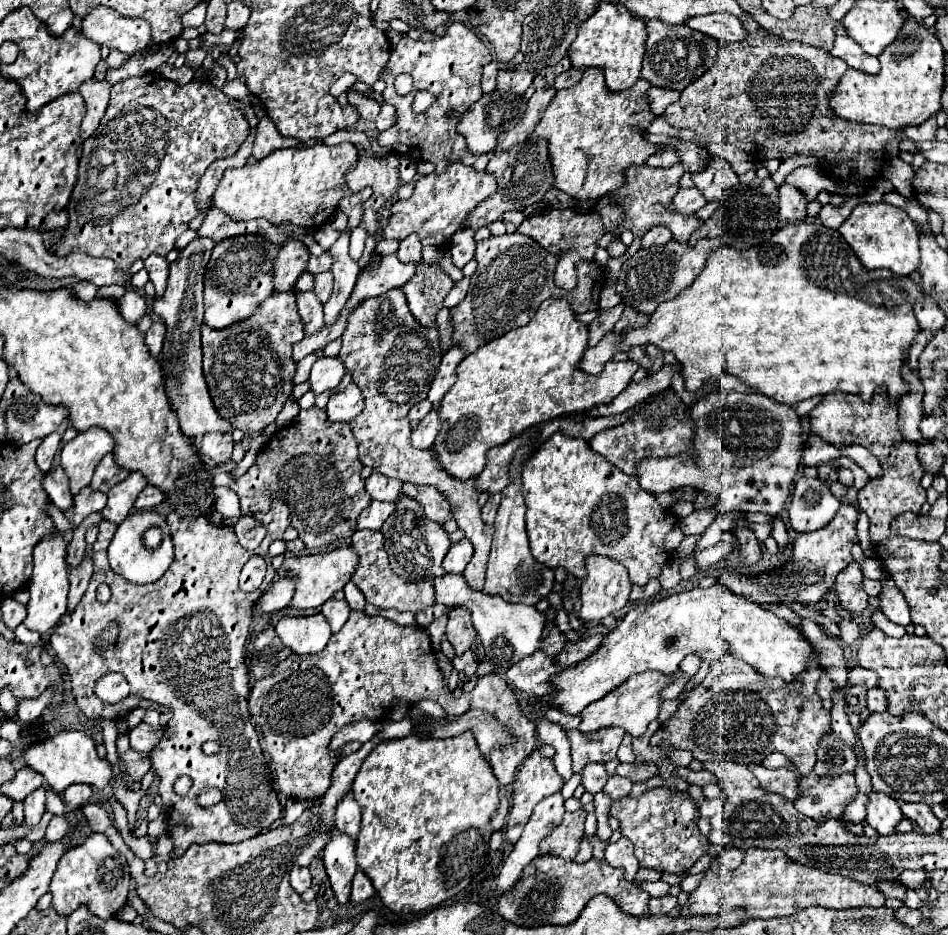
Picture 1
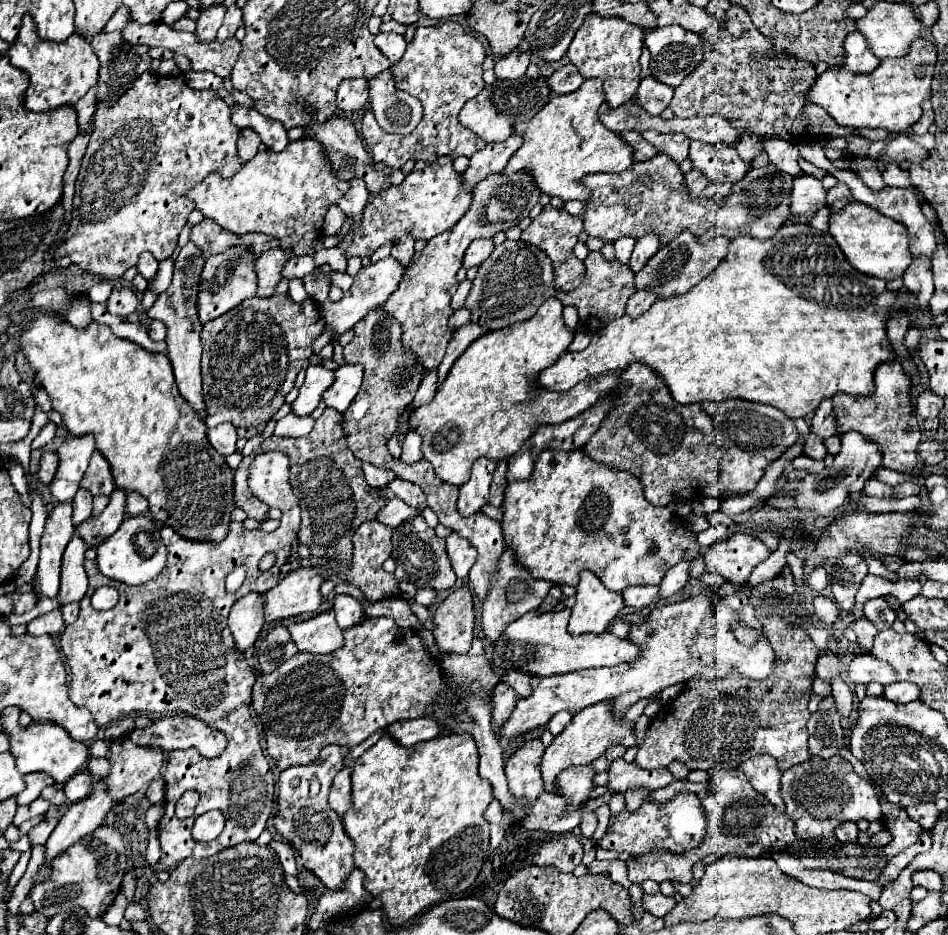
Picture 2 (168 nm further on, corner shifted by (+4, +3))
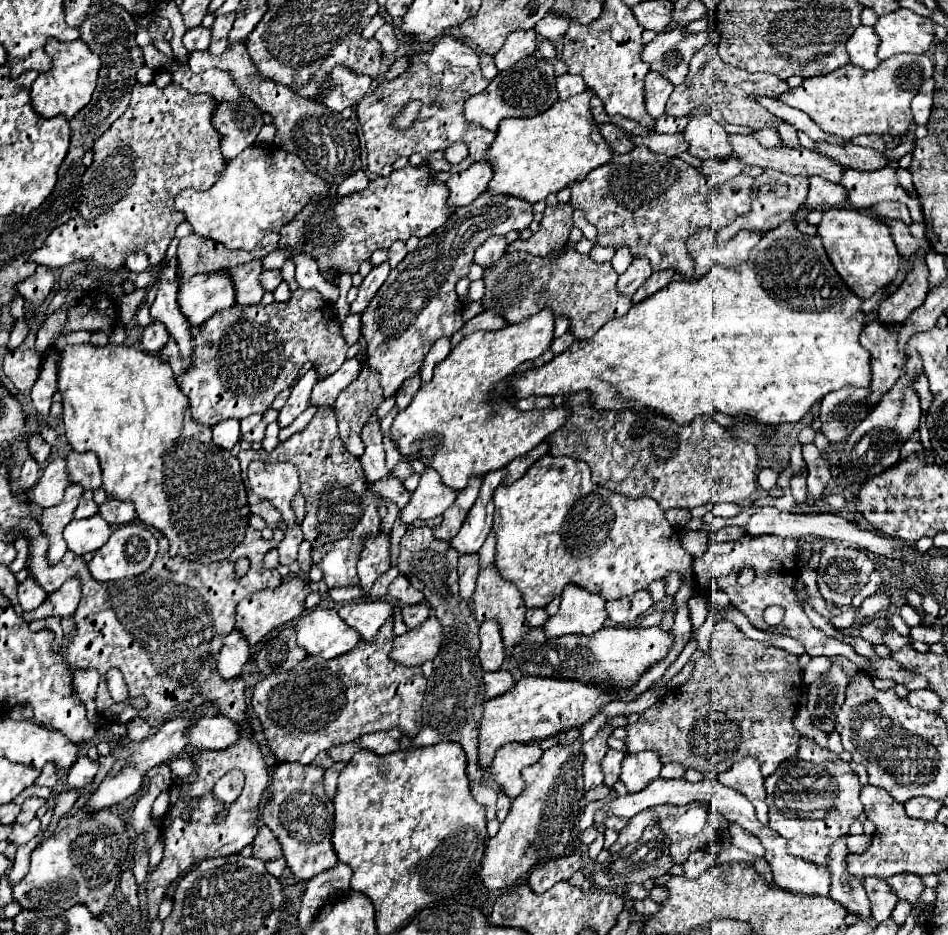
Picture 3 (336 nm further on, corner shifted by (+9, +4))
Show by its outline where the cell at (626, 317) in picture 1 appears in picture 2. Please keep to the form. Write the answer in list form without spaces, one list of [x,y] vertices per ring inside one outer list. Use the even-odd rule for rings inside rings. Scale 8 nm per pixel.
[[[636,291],[630,299],[628,299],[628,305],[626,305],[626,315],[628,317],[640,317],[642,313],[648,311],[648,307],[656,301],[654,299],[656,295],[650,293],[650,291]]]

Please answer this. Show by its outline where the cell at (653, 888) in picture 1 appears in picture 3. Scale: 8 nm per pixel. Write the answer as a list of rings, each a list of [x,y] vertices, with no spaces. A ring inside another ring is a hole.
[[[629,884],[629,886],[625,888],[625,894],[627,894],[627,898],[631,898],[631,900],[645,900],[645,898],[649,896],[649,892],[647,892],[641,884]]]

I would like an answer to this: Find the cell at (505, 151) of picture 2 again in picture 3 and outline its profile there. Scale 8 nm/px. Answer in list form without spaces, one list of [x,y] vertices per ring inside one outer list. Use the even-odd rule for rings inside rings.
[[[475,162],[471,168],[465,172],[451,174],[449,180],[445,182],[449,188],[449,206],[451,208],[461,208],[471,204],[481,192],[487,190],[487,184],[493,176],[493,170],[487,162]]]

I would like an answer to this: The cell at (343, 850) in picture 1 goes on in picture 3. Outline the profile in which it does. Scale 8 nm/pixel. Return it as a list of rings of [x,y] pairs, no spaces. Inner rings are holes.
[[[293,762],[279,764],[271,776],[267,792],[269,798],[263,808],[263,822],[271,828],[275,838],[279,838],[283,858],[287,860],[291,872],[301,880],[309,880],[315,874],[335,866],[337,856],[331,846],[333,802],[323,790],[323,770]]]

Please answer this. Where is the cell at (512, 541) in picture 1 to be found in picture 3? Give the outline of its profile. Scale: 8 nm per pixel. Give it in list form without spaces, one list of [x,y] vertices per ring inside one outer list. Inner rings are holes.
[[[485,620],[481,624],[479,638],[481,638],[479,660],[481,660],[483,670],[499,670],[501,664],[503,664],[503,660],[505,660],[503,638],[501,638],[499,624],[495,620]]]

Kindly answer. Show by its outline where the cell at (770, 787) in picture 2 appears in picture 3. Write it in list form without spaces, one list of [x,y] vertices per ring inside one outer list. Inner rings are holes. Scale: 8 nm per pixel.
[[[753,756],[743,758],[741,762],[733,764],[731,770],[719,774],[719,782],[745,794],[749,802],[753,804],[759,822],[767,824],[767,804],[765,804],[765,786],[763,786],[763,776],[759,772],[759,764]]]

